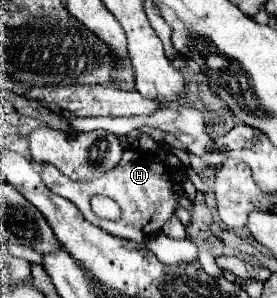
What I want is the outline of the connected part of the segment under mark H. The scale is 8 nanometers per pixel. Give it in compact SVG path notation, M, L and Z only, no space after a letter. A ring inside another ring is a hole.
M125 149L123 159L117 163L117 167L113 167L105 175L85 181L85 183L69 181L61 171L57 171L57 167L53 167L49 163L39 163L39 165L41 165L41 179L45 181L45 187L49 187L53 193L69 199L71 203L75 203L87 221L91 221L93 225L97 225L103 231L107 231L115 237L121 237L121 239L143 243L145 239L149 239L151 235L161 231L161 227L175 215L177 207L183 207L187 211L195 209L195 201L185 191L179 193L173 189L175 179L171 175L171 171L167 171L167 167L163 163L155 161L151 153L145 153L141 149ZM95 193L111 197L121 207L121 217L117 223L107 223L91 211L89 199Z

